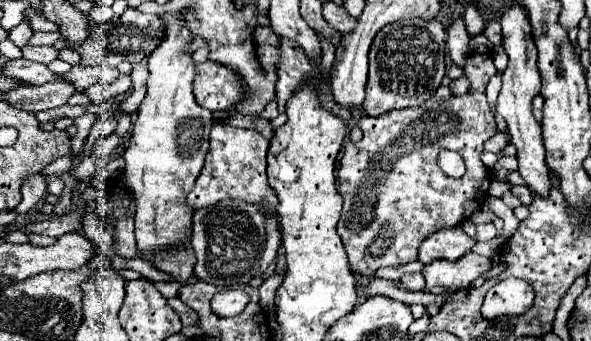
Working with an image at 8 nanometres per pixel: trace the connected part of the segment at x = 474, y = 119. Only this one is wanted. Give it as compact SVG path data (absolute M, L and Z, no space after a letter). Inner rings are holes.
M471 53L463 71L471 83L465 95L451 95L449 99L431 97L417 109L395 109L379 117L363 115L359 119L363 139L359 143L345 143L339 161L343 211L337 233L353 273L373 279L381 267L417 261L419 245L429 233L467 221L487 199L491 173L483 165L481 153L483 143L497 133L495 117L485 97L487 81L497 73L493 53ZM441 149L461 153L467 167L463 177L449 177L437 167Z

